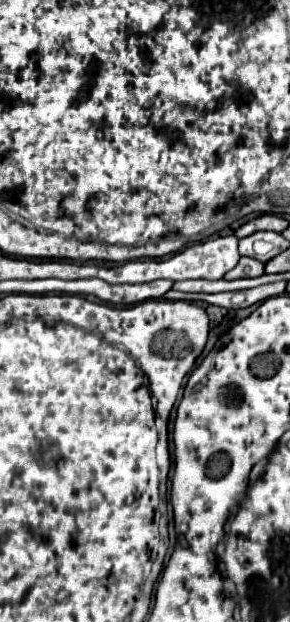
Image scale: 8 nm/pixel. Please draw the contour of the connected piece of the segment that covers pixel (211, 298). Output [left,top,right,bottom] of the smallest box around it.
[201,293,235,309]

